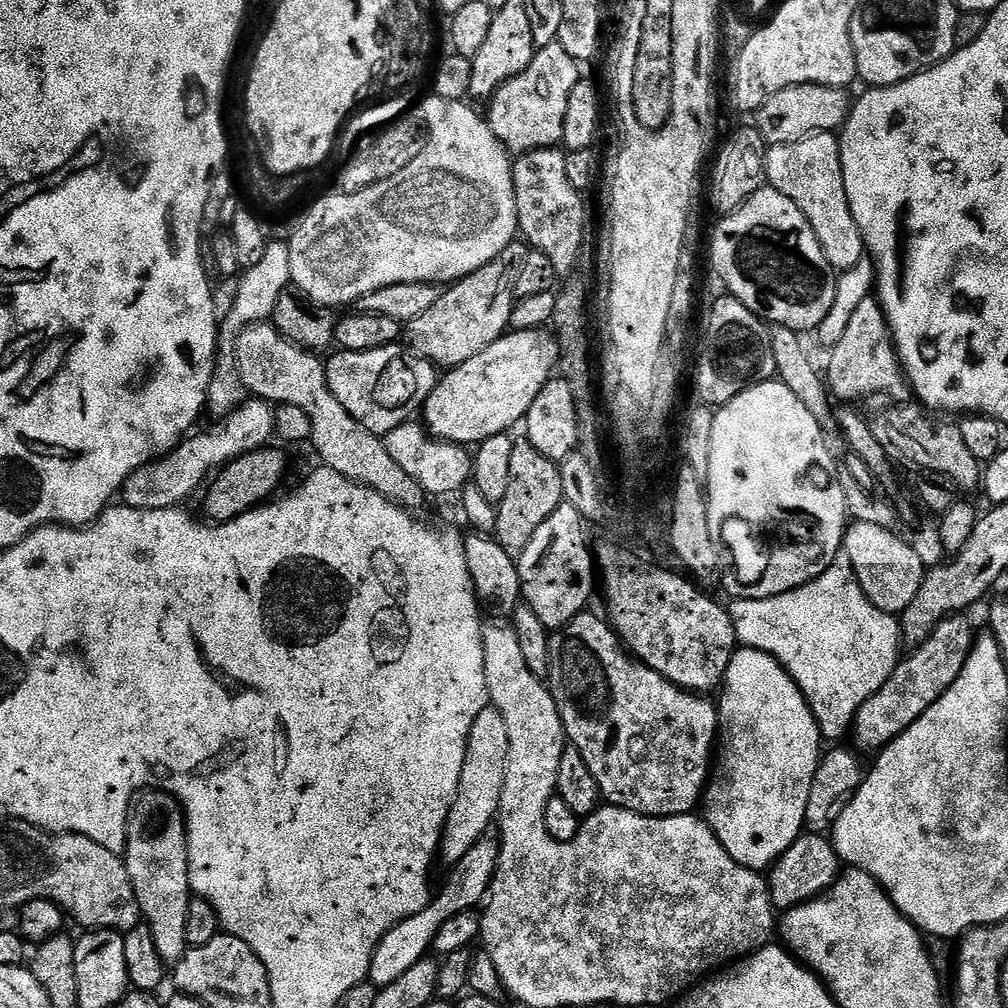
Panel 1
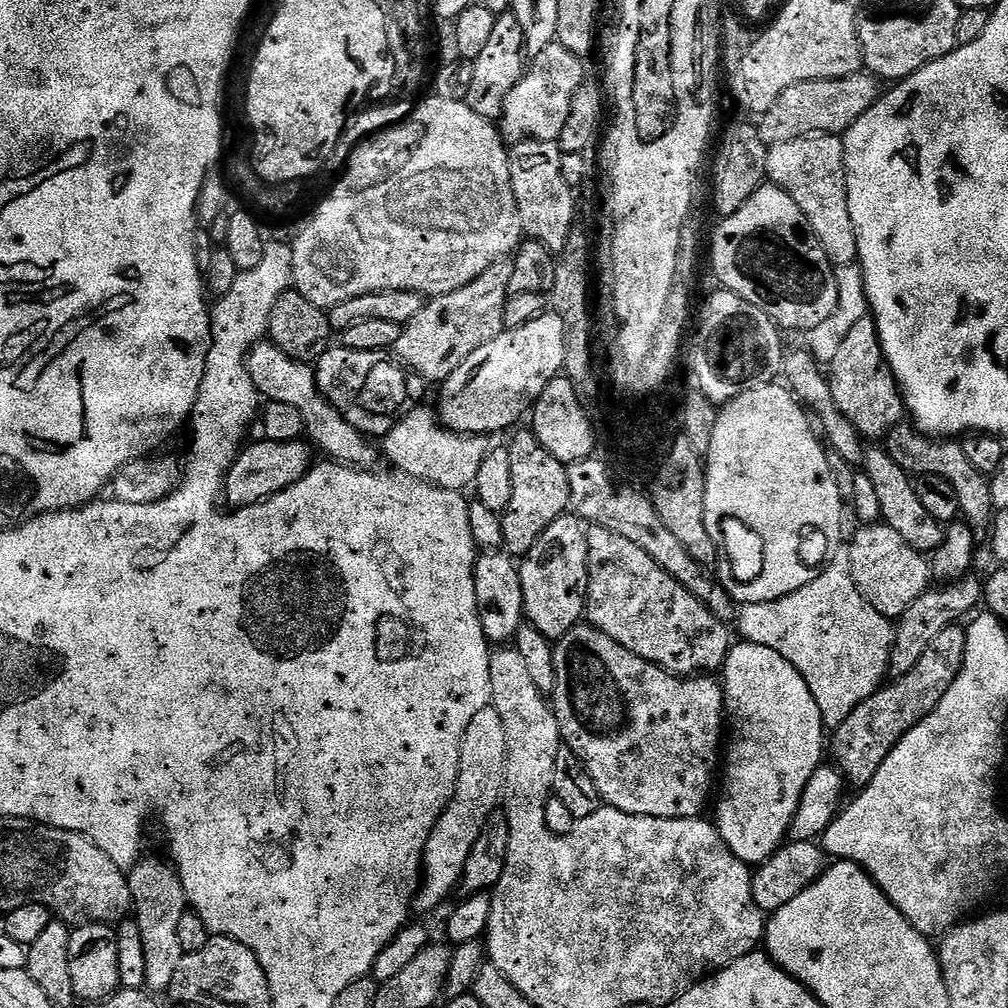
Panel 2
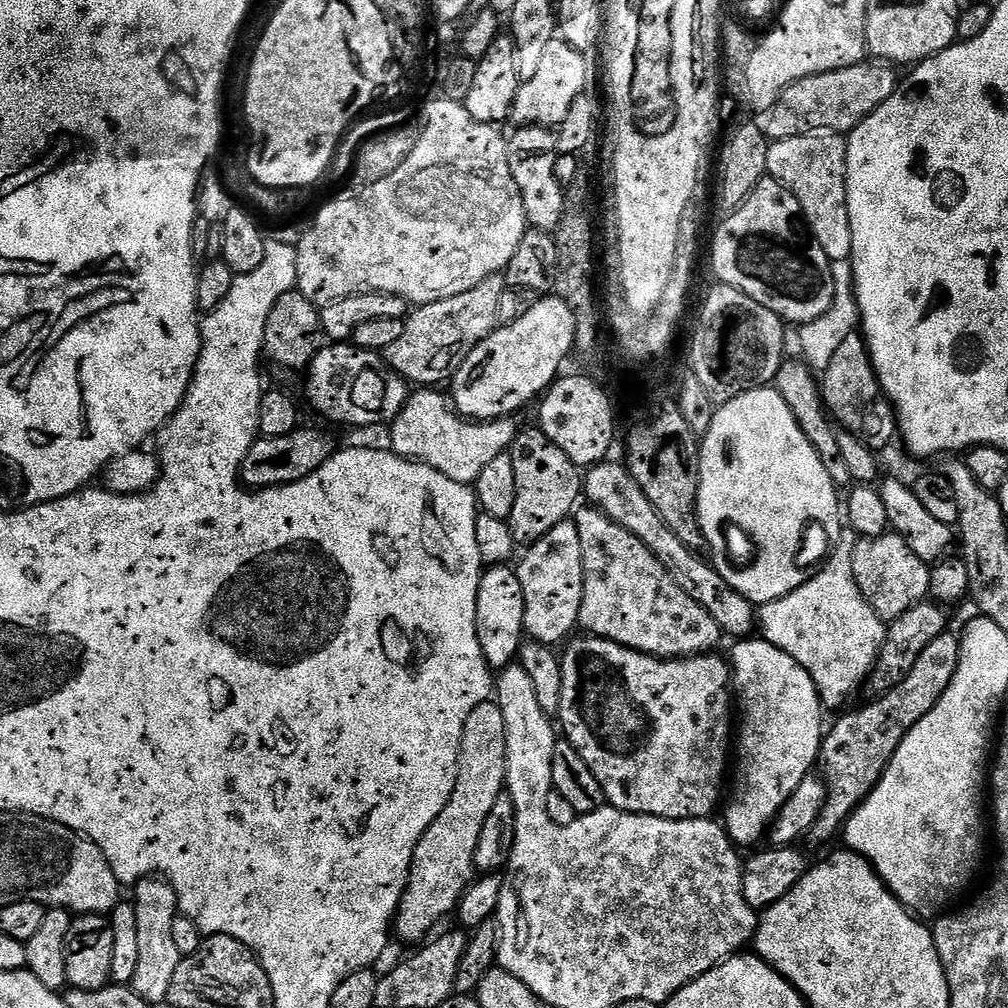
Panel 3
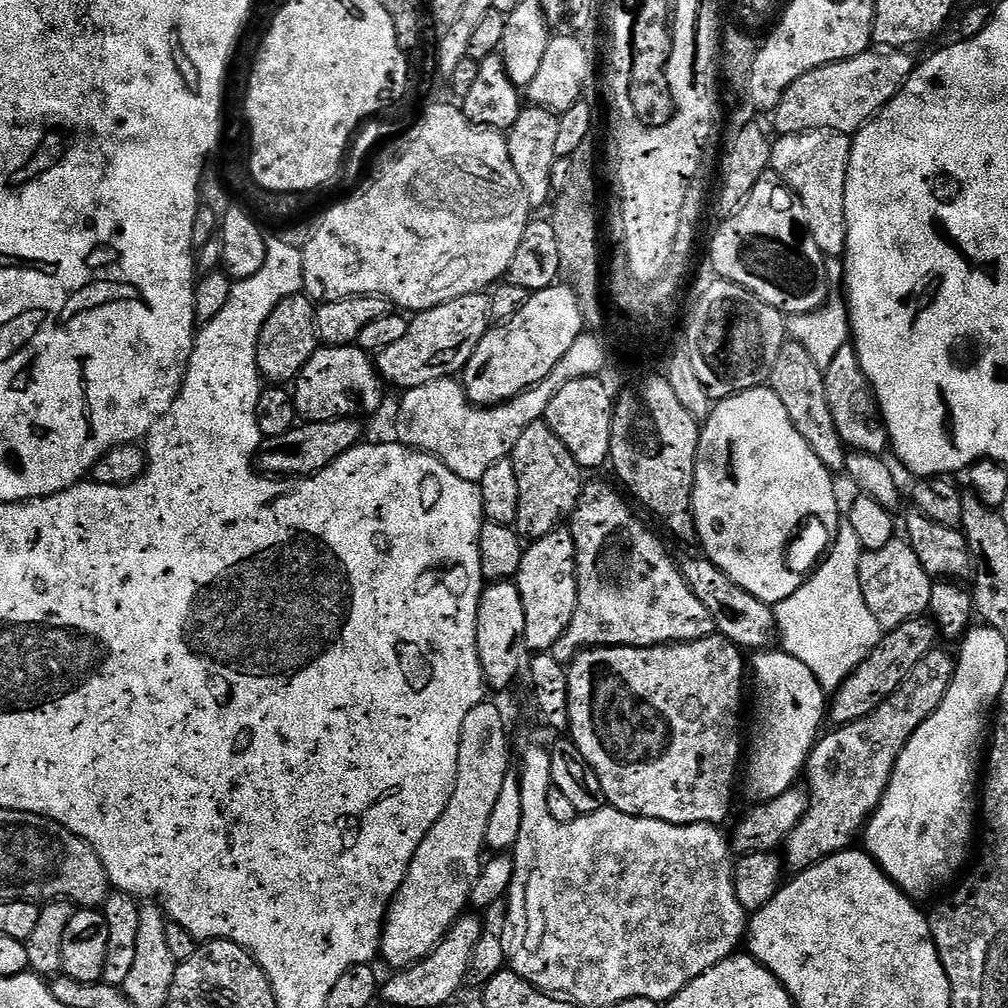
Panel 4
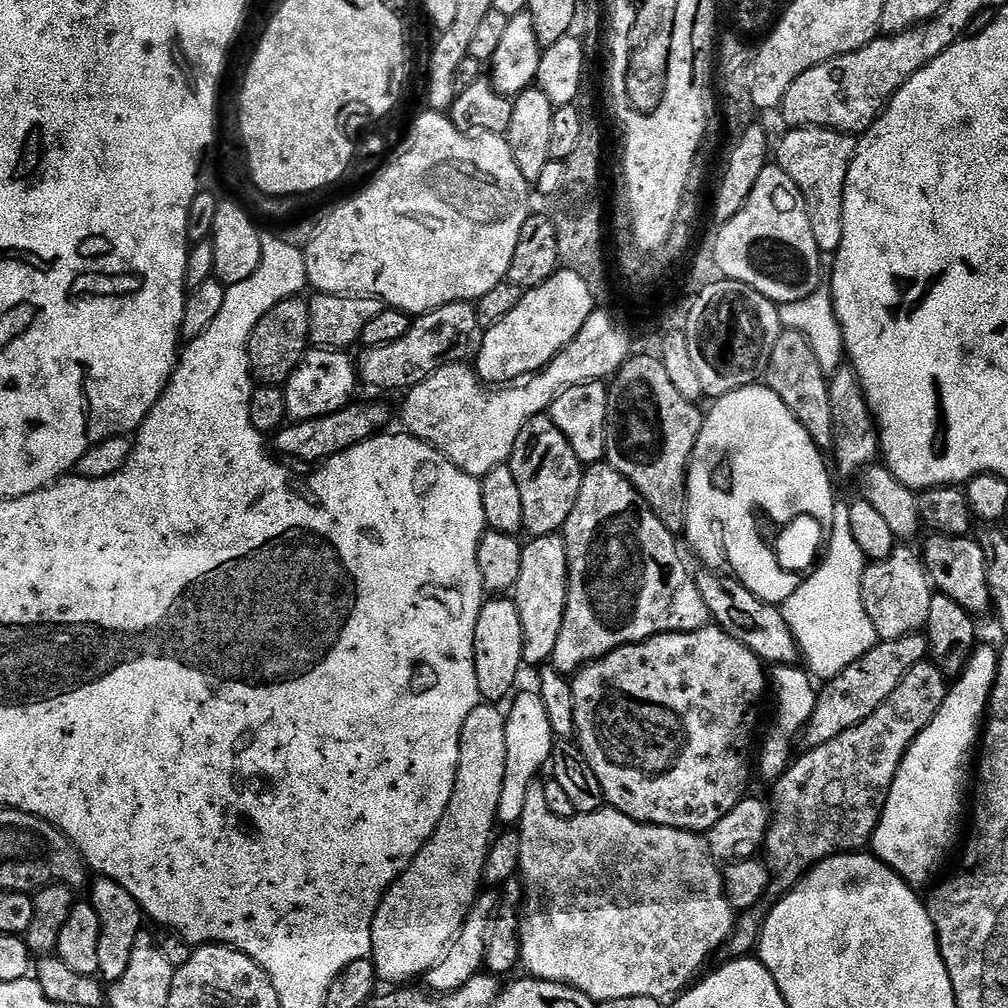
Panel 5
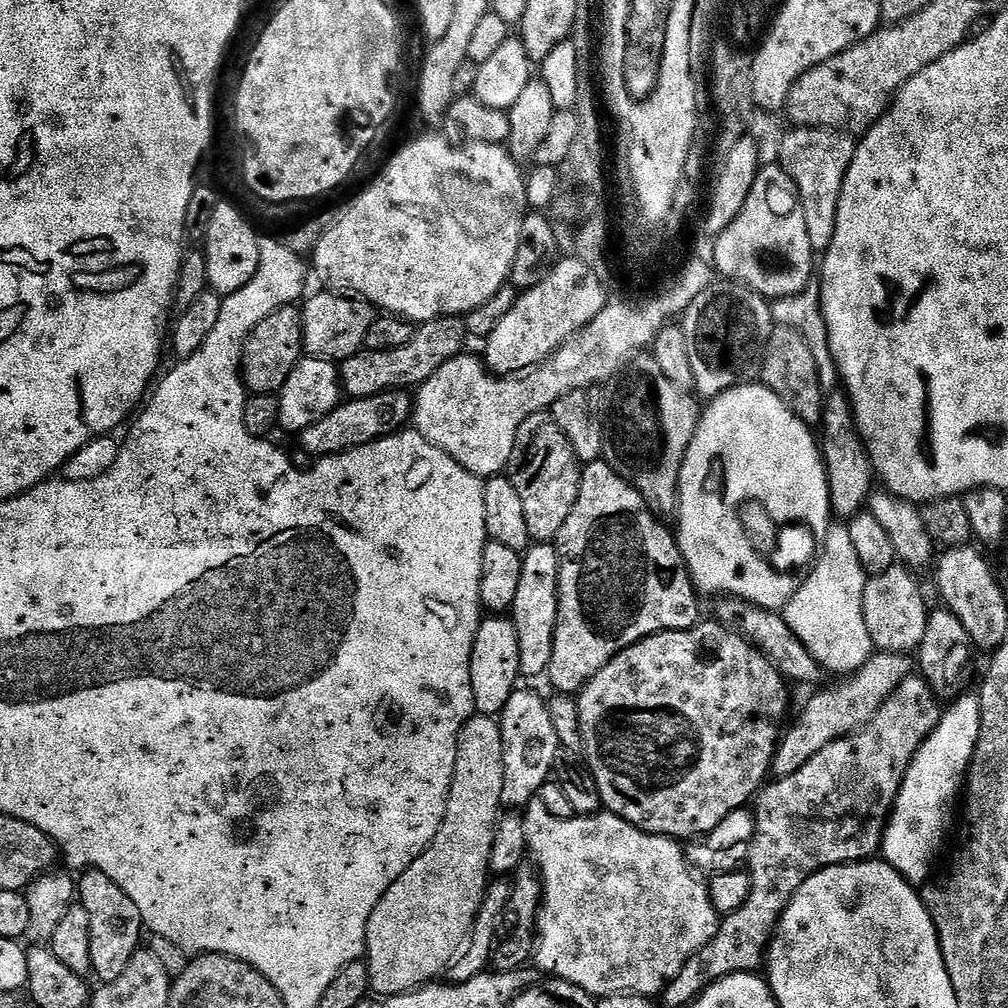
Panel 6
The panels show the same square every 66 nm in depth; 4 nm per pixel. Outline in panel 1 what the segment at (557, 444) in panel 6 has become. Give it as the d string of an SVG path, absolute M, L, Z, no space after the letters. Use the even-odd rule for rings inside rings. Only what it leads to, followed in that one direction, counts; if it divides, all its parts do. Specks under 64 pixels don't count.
M526 438L513 439L514 451L510 453L510 483L506 498L496 505L496 530L494 538L506 550L506 554L519 558L522 550L530 546L538 526L554 514L558 505L564 503L562 494L562 474L557 461L546 458L546 454L534 450Z

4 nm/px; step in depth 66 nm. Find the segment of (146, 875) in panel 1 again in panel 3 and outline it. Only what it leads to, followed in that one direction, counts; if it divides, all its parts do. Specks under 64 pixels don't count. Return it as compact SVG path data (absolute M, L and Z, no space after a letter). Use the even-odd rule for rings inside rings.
M163 878L139 880L134 886L134 892L136 892L134 903L138 914L138 970L134 974L130 987L142 998L146 998L149 1006L163 1005L169 993L174 972L182 959L178 954L178 945L174 942L174 918L178 915L176 895L168 885L168 881Z

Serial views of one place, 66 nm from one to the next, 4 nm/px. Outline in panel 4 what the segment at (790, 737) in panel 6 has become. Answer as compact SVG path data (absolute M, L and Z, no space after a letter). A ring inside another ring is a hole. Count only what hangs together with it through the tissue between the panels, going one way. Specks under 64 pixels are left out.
M928 618L902 622L902 626L881 635L878 646L874 646L872 653L856 667L854 674L850 674L850 678L846 678L846 682L831 693L830 720L833 720L833 725L853 724L874 714L874 710L888 703L894 690L906 682L910 670L914 670L914 666L918 666L918 662L926 658L926 654L930 654L937 644L938 629Z

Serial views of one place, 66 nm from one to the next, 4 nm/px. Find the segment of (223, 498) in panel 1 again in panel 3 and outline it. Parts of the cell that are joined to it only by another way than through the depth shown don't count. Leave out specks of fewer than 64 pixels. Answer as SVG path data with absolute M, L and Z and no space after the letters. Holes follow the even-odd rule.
M301 426L282 438L258 438L250 446L240 467L243 487L249 490L277 488L280 484L293 484L306 478L318 466L322 466L337 451L338 443L328 432L320 428Z

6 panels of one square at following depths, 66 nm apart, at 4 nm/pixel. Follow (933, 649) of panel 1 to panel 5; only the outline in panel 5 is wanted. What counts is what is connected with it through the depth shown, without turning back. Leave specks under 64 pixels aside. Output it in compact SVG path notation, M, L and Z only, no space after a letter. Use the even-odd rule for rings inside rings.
M931 659L918 662L918 666L914 666L906 678L902 678L898 690L894 690L894 694L890 694L890 698L886 698L884 705L874 710L866 722L846 730L846 734L838 734L838 738L822 746L807 749L803 753L805 756L797 755L793 759L783 776L775 781L773 788L776 789L772 796L777 804L774 804L774 815L768 825L762 849L762 859L768 866L773 897L783 896L815 864L829 860L832 856L842 856L845 852L863 852L871 845L880 815L884 813L890 786L902 766L902 758L914 738L918 738L918 734L922 734L922 730L934 722L934 714L938 714L949 687L949 677L945 676L935 662Z

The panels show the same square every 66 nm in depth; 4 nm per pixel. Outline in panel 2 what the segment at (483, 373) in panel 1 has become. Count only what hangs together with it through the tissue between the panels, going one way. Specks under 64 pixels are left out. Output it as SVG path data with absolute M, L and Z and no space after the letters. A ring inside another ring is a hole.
M548 310L544 312L543 315L536 316L534 319L526 322L525 325L520 325L517 328L505 328L504 331L500 332L498 334L498 338L494 338L490 342L486 342L486 346L478 346L478 350L474 350L474 354L470 354L470 358L466 358L466 362L462 362L462 366L458 366L458 370L454 370L454 374L450 374L448 376L448 379L443 381L439 385L440 388L440 408L438 407L438 415L440 417L441 424L444 425L444 427L450 429L452 432L461 432L462 434L466 434L467 436L488 436L489 434L493 434L492 432L500 432L503 430L503 428L511 429L513 426L511 424L516 424L520 420L520 415L527 413L529 409L531 409L532 405L535 404L536 399L538 398L538 394L542 394L542 390L546 390L546 386L552 381L555 376L561 375L564 370L564 359L566 358L566 330L564 329L564 319L560 316L557 316L555 312Z

